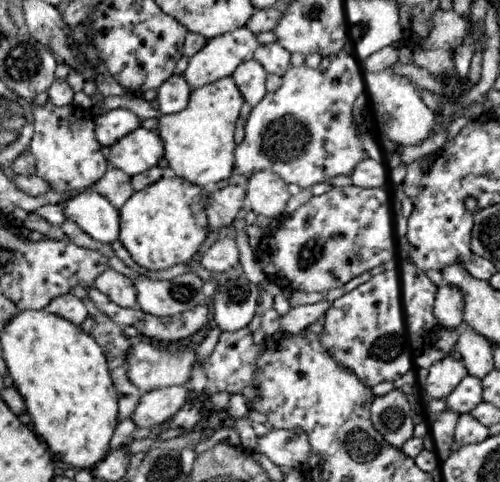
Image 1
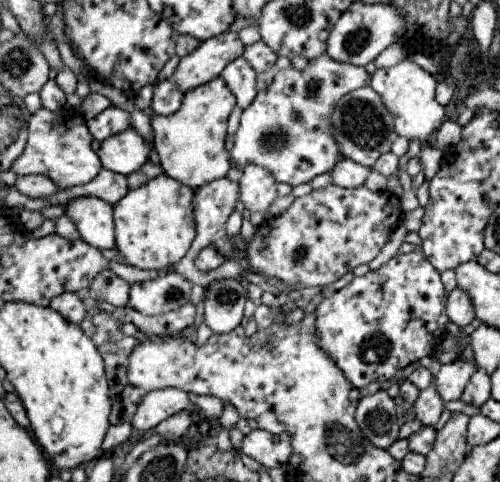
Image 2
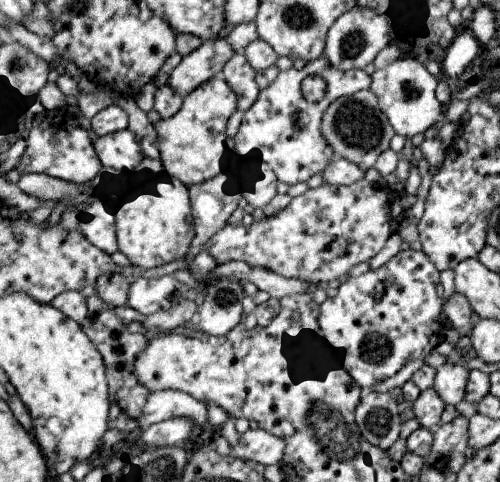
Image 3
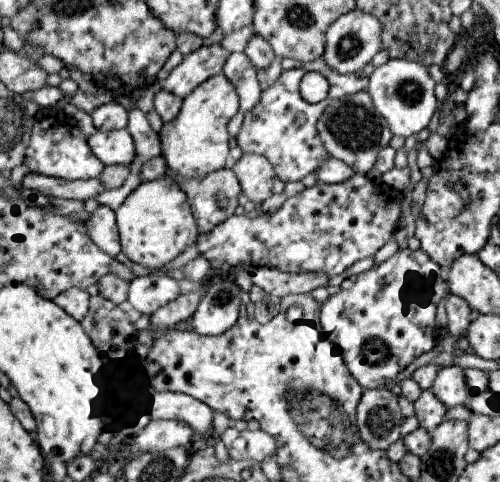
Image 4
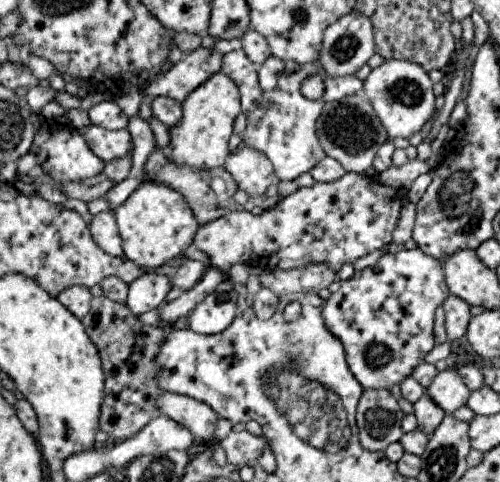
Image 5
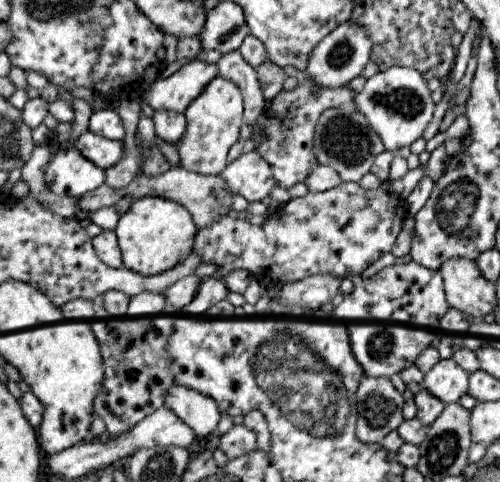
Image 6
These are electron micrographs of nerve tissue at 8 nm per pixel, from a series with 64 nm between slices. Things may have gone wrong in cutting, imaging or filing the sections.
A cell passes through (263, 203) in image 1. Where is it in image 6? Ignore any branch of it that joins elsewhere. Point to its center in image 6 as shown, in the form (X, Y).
(250, 176)

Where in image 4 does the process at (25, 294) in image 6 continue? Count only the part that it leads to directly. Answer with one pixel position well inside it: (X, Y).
(47, 356)

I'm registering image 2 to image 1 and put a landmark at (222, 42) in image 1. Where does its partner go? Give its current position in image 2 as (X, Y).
(213, 43)

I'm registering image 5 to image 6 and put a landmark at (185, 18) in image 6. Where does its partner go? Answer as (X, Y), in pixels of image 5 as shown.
(185, 11)

